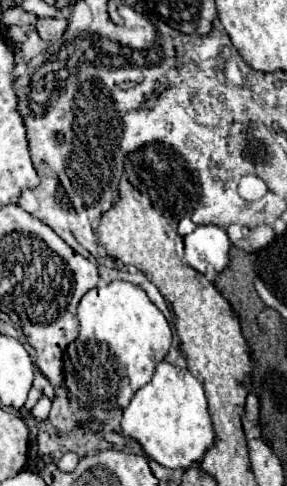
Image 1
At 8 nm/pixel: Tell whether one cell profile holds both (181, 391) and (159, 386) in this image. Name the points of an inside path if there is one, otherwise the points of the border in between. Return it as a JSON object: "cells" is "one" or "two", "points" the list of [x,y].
{"cells":"one","points":[[170,386]]}

